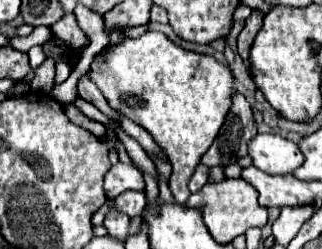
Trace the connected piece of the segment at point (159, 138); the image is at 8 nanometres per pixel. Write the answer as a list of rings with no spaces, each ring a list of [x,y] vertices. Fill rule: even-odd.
[[[148,30],[136,40],[128,38],[122,44],[108,48],[104,52],[102,64],[92,62],[88,76],[100,88],[100,92],[106,96],[108,104],[116,112],[126,114],[130,120],[134,120],[144,130],[148,130],[152,134],[154,142],[168,154],[168,160],[174,166],[172,176],[170,176],[170,190],[172,190],[174,200],[184,204],[190,196],[188,180],[190,180],[194,168],[200,164],[202,154],[214,142],[220,126],[224,124],[224,116],[230,110],[230,96],[232,96],[232,82],[234,82],[230,68],[220,64],[212,56],[182,50],[172,40],[168,40],[162,32]]]

